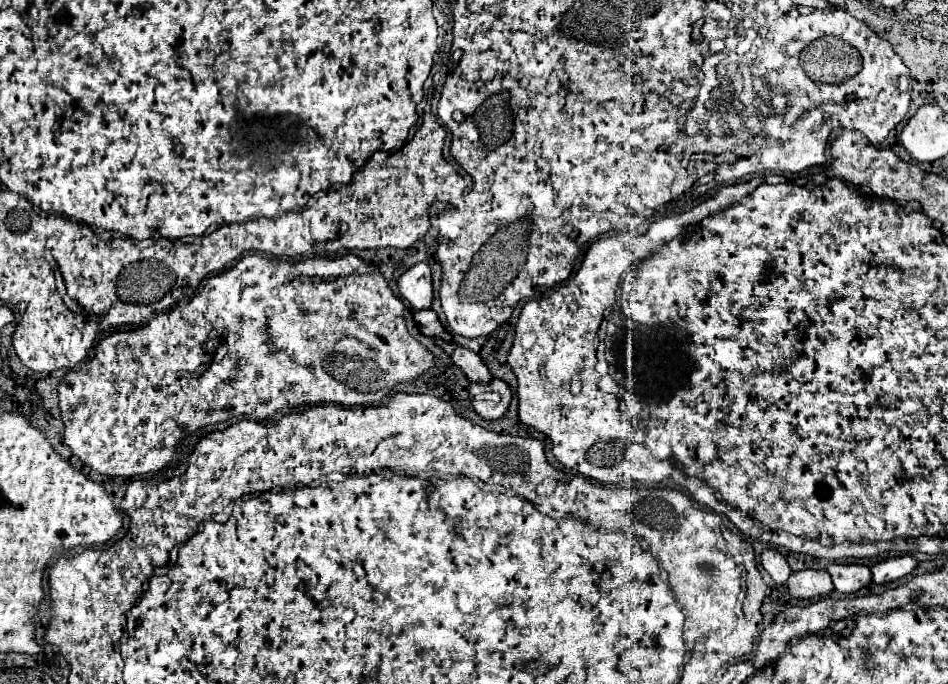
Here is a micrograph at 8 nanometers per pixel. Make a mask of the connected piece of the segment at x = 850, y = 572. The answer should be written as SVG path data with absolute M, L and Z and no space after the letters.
M829 564L827 572L841 594L853 594L871 584L871 570L865 564Z

